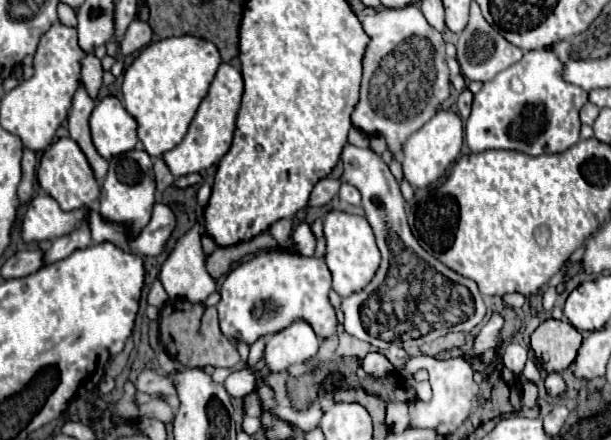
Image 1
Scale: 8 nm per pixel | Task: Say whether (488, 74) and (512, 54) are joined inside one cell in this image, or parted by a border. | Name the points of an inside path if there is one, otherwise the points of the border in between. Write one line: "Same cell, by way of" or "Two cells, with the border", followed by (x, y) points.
Same cell, by way of (497, 59)

